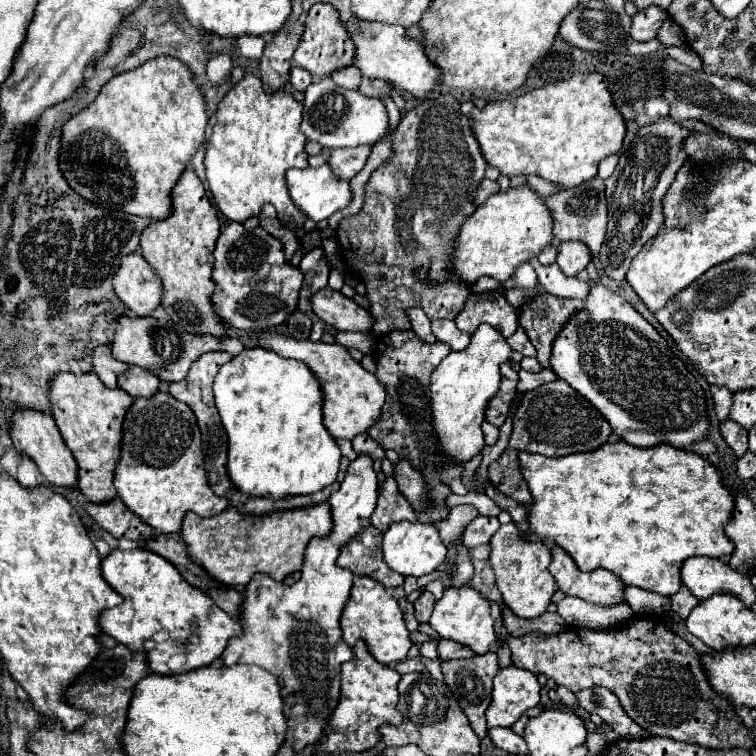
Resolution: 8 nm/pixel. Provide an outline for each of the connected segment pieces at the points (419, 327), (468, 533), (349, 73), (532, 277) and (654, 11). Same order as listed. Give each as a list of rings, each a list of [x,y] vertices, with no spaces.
[[[410,308],[408,316],[410,316],[410,322],[412,322],[412,330],[414,330],[424,342],[430,342],[430,344],[438,342],[436,336],[434,336],[434,332],[430,330],[430,320],[428,320],[428,316],[424,314],[422,308]]]
[[[478,516],[478,518],[474,518],[474,520],[468,524],[468,528],[464,530],[464,534],[462,534],[462,544],[464,544],[468,550],[472,550],[472,548],[476,548],[476,546],[480,546],[480,544],[486,544],[486,542],[490,542],[492,534],[494,534],[498,528],[500,528],[500,522],[498,522],[496,516]]]
[[[352,66],[352,68],[348,68],[348,70],[334,72],[334,74],[332,74],[332,80],[334,80],[338,86],[342,86],[342,88],[358,90],[358,86],[360,86],[360,80],[362,80],[362,72],[360,72],[360,68]]]
[[[522,264],[518,266],[520,270],[514,272],[514,278],[516,278],[516,286],[518,288],[524,288],[524,290],[532,290],[536,286],[536,272],[530,264]]]
[[[648,8],[644,12],[636,12],[632,16],[632,28],[630,28],[630,36],[638,42],[646,42],[656,38],[658,30],[662,28],[662,24],[670,20],[668,12],[660,12],[660,8]]]

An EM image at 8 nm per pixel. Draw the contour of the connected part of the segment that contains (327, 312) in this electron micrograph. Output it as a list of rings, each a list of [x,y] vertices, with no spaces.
[[[324,288],[312,296],[312,310],[336,330],[370,332],[374,324],[370,310],[358,306],[352,298],[346,298],[342,292],[332,288]]]

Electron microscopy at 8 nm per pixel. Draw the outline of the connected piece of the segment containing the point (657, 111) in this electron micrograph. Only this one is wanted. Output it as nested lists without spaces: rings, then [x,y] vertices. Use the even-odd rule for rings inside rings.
[[[652,98],[646,102],[646,114],[650,120],[668,118],[668,102],[664,98]]]

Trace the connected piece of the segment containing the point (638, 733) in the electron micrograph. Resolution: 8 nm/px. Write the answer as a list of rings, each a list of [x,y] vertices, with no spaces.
[[[596,686],[590,690],[580,690],[576,692],[576,698],[586,712],[596,712],[608,726],[612,726],[624,738],[644,738],[646,730],[640,728],[630,716],[626,716],[624,708],[620,708],[620,700],[616,700],[616,694],[612,694],[608,688]]]

